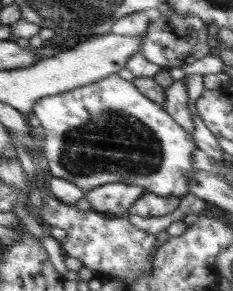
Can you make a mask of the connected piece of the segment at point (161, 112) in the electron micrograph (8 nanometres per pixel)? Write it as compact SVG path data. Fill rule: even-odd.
M111 74L57 95L45 96L32 105L31 111L45 130L41 160L45 162L47 177L61 177L84 192L107 183L122 182L165 198L190 193L193 151L198 149L193 136L178 125L161 104L145 97L132 81L121 78L119 74Z

